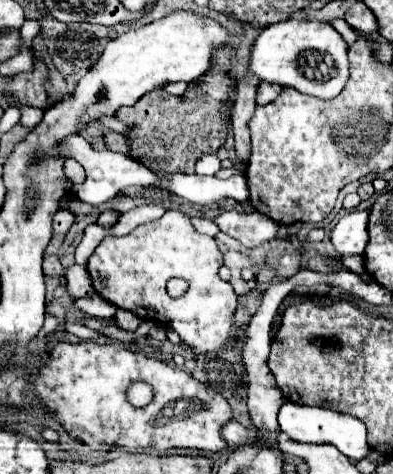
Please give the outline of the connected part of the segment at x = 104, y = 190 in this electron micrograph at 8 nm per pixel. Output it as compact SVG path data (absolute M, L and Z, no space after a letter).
M69 134L57 148L57 158L75 158L87 172L87 180L81 186L75 186L75 196L87 204L99 206L111 198L115 198L121 190L125 190L127 186L151 186L157 184L157 176L145 168L141 162L125 156L125 154L117 154L111 150L95 150L81 134Z

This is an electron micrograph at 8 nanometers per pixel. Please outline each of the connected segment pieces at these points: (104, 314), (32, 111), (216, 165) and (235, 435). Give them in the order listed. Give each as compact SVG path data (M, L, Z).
M93 296L93 298L77 298L73 302L75 310L81 310L89 316L95 318L113 318L117 308L113 308L113 304L109 304L107 300L101 300L101 296Z
M7 96L7 100L9 100L11 106L19 106L19 108L21 108L21 112L23 112L23 116L21 116L21 124L23 124L25 128L33 130L35 124L41 122L41 118L43 118L43 110L37 110L37 108L25 108L23 104L17 104L17 100L13 100L13 98L9 98L9 96Z
M205 154L197 160L197 172L199 174L207 174L207 176L213 176L215 172L221 170L221 160L217 156L211 156L211 154Z
M231 420L231 422L225 426L223 436L225 436L225 440L227 440L227 444L229 444L231 450L233 450L233 448L247 446L247 444L253 444L253 442L259 440L257 436L249 438L249 430L247 430L245 426L241 426L239 422L235 422L235 420Z

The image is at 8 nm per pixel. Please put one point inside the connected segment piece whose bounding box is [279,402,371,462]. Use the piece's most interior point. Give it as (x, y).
(306, 425)

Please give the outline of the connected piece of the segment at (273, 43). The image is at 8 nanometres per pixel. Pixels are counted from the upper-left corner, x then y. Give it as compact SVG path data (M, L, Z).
M285 20L263 28L251 48L251 72L261 82L271 82L279 86L295 88L303 94L317 98L335 98L349 76L347 42L341 34L325 22L309 20Z

